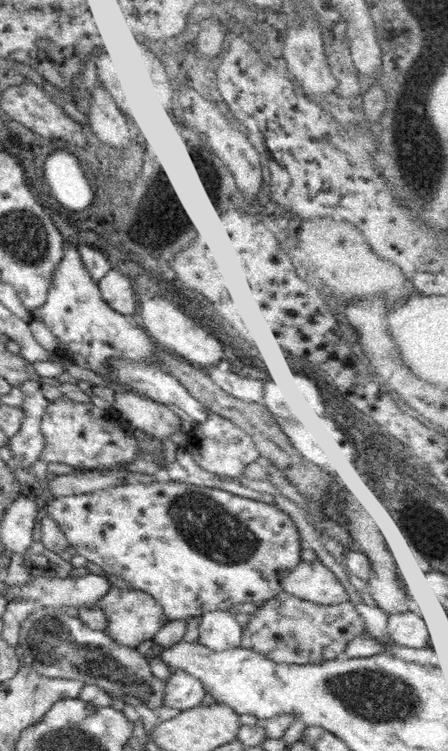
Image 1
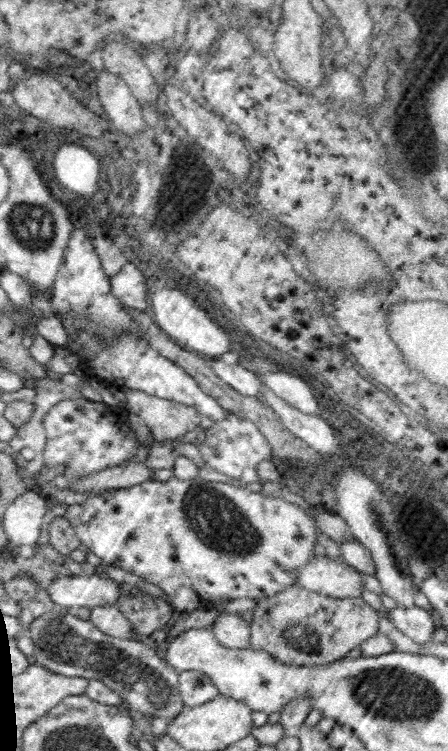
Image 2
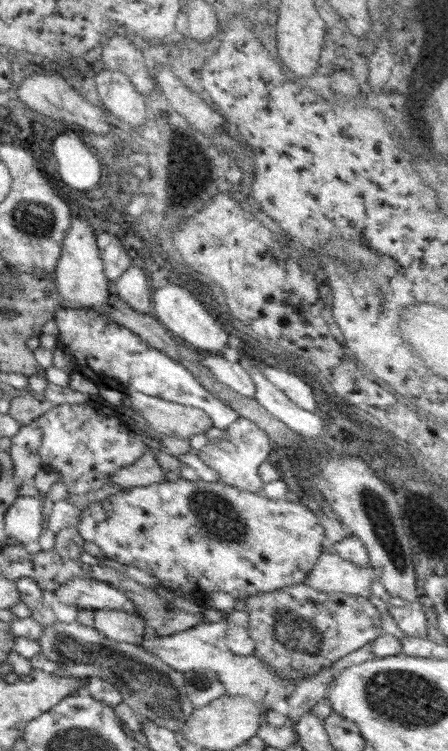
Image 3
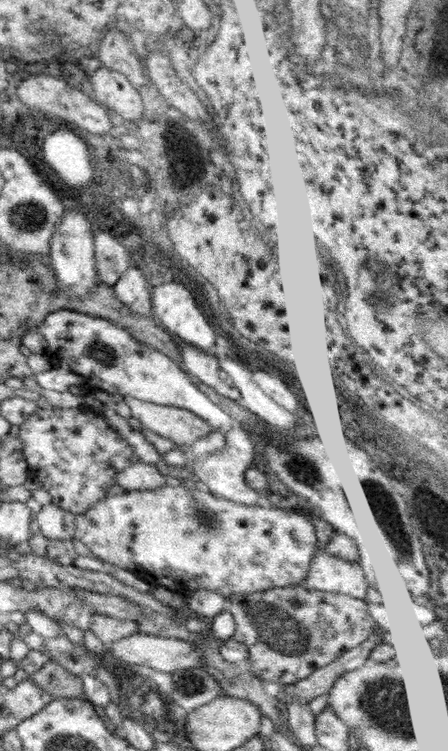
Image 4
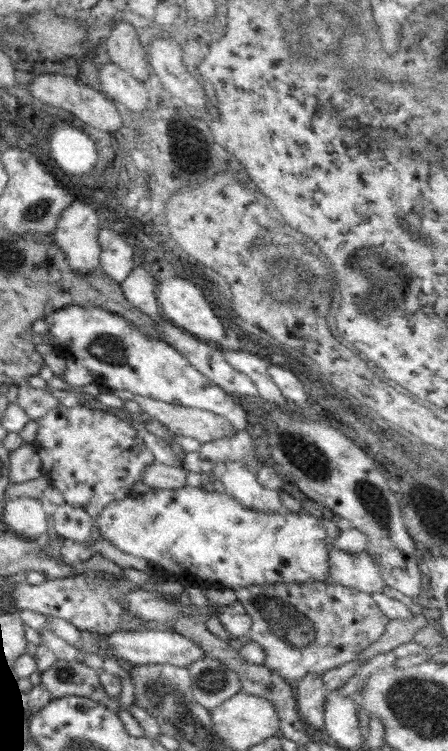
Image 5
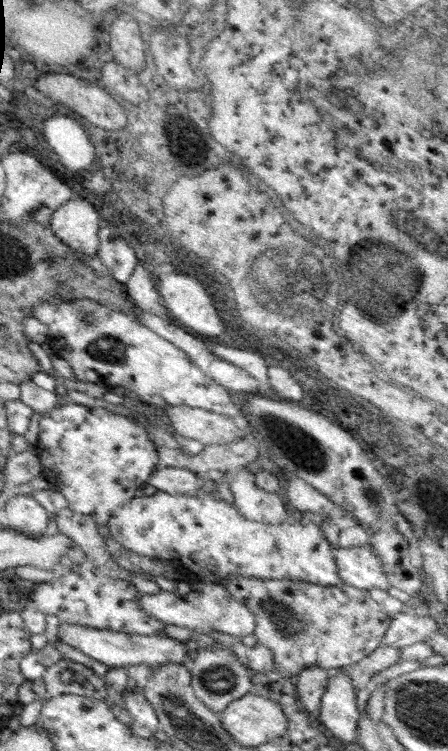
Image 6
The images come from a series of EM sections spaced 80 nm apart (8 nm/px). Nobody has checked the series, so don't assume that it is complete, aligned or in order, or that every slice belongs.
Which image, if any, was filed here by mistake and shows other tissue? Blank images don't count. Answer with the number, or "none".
none

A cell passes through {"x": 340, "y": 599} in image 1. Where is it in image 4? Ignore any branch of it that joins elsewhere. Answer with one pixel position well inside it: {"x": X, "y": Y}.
{"x": 326, "y": 574}

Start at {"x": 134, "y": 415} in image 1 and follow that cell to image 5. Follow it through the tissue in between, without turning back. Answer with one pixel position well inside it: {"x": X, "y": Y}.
{"x": 183, "y": 421}

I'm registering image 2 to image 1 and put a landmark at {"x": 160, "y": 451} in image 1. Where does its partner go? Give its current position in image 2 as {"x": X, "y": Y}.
{"x": 168, "y": 447}

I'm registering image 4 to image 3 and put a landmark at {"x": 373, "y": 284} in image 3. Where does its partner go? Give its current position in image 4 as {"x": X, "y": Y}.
{"x": 379, "y": 282}

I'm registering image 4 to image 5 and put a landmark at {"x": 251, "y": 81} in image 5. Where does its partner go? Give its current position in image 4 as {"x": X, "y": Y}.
{"x": 243, "y": 83}

